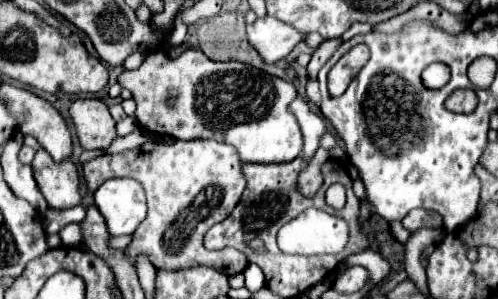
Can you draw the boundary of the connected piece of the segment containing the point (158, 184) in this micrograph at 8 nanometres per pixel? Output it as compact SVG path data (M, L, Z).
M174 140L170 144L146 142L122 154L102 154L84 162L84 182L88 192L94 192L102 182L118 176L134 178L142 184L148 200L148 216L132 234L132 242L124 250L132 264L136 264L136 258L142 254L158 270L212 266L214 270L232 276L248 266L246 256L236 248L224 248L222 252L206 250L202 238L210 226L222 222L238 204L244 192L240 168L242 162L236 156L236 150L216 140Z

